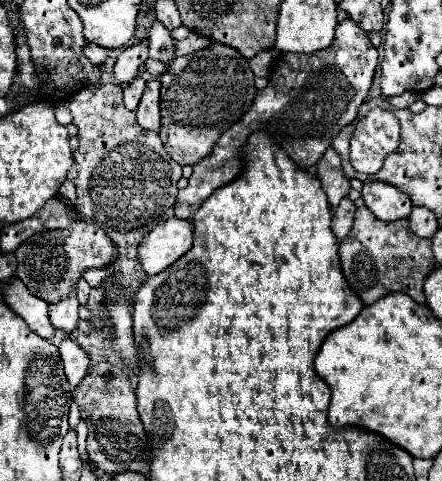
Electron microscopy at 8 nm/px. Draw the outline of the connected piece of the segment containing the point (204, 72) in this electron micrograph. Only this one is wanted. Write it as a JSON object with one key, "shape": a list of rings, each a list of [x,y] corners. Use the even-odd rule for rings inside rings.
{"shape":[[[212,44],[204,50],[176,58],[160,76],[160,82],[160,138],[172,160],[182,166],[192,166],[200,158],[208,156],[220,134],[248,112],[256,96],[254,74],[248,68],[246,58],[224,44]]]}

